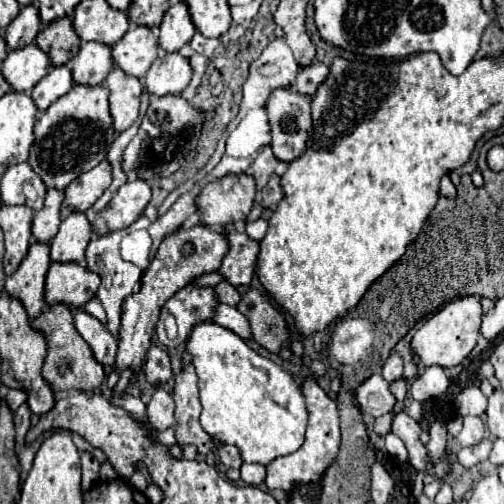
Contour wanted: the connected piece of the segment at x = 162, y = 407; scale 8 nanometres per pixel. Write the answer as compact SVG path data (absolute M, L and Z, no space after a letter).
M157 387L157 391L151 397L151 403L147 405L147 419L155 427L155 437L167 447L177 443L175 441L175 427L177 425L175 425L173 411L175 411L175 403L173 403L171 393Z

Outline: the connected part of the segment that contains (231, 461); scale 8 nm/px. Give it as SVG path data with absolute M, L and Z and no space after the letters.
M221 445L221 447L217 449L217 453L219 453L219 459L223 461L223 465L225 465L225 467L239 469L239 467L241 467L241 463L243 463L241 453L239 453L239 449L237 449L235 445Z

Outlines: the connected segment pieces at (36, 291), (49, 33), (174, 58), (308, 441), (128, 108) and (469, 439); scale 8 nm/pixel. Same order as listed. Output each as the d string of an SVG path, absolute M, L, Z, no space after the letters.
M35 241L29 247L29 253L19 265L19 269L5 281L7 293L17 297L25 305L31 319L35 319L47 305L45 303L45 275L47 275L49 265L51 265L49 243Z
M67 15L59 21L51 21L51 25L45 25L37 35L37 45L41 49L47 49L53 65L63 65L77 55L81 39L73 29L71 17Z
M165 53L155 59L145 77L145 87L151 95L177 95L191 81L189 59L179 53Z
M307 379L303 385L303 395L309 411L309 423L307 423L307 433L305 433L305 443L291 455L277 457L275 461L267 463L267 479L265 485L269 489L281 489L285 493L291 493L293 485L297 483L315 483L321 479L321 475L333 465L339 445L341 445L341 433L339 433L339 415L337 415L337 405L329 395L317 385L317 381Z
M113 67L105 79L105 85L111 91L109 103L115 131L125 131L135 123L139 115L143 85L137 77L127 77L127 73L123 73L119 67Z
M465 417L463 421L463 429L461 433L457 435L457 441L461 447L471 447L471 445L477 445L479 441L483 441L487 437L487 431L485 431L485 423L481 417Z

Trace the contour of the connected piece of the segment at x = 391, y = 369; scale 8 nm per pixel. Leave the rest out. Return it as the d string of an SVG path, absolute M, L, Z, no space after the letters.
M391 353L389 359L383 365L383 377L391 383L391 381L399 381L405 379L403 377L403 359L397 353Z

